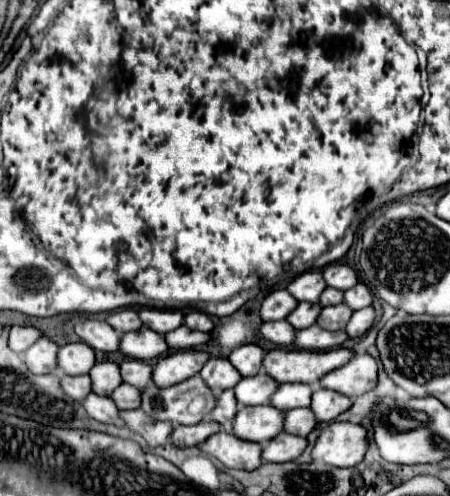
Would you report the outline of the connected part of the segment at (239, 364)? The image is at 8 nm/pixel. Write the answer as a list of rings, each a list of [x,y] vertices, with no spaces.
[[[245,343],[241,347],[237,347],[231,355],[229,361],[233,363],[233,367],[243,375],[243,377],[251,377],[257,375],[263,367],[263,347],[255,345],[255,343]]]

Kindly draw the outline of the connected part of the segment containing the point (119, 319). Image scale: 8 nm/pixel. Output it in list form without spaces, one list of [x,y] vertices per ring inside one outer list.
[[[121,309],[121,311],[115,311],[115,313],[111,313],[111,317],[107,319],[107,323],[109,323],[117,333],[139,331],[139,329],[143,327],[137,309]]]

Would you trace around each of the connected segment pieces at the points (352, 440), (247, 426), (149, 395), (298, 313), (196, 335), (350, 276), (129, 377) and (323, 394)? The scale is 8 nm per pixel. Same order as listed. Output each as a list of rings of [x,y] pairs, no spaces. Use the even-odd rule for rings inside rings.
[[[335,421],[321,431],[313,447],[313,459],[335,467],[355,467],[363,461],[367,447],[369,439],[363,425]]]
[[[239,405],[233,431],[239,439],[267,445],[275,435],[283,431],[283,423],[285,411],[273,405],[255,405],[255,407]]]
[[[195,375],[179,385],[167,387],[167,389],[159,389],[155,385],[151,385],[149,389],[141,391],[143,403],[141,409],[155,421],[171,421],[175,425],[193,425],[203,421],[209,411],[215,407],[215,395],[213,391],[205,385],[205,381]],[[203,397],[205,407],[195,411],[191,409],[191,403]]]
[[[299,303],[297,309],[287,317],[287,321],[295,327],[295,329],[305,329],[305,327],[311,327],[319,313],[321,313],[321,305],[319,303]]]
[[[181,325],[179,329],[171,331],[171,333],[165,333],[165,339],[169,343],[171,349],[193,349],[197,345],[203,345],[211,339],[209,333],[203,333],[203,331],[195,331],[195,329],[189,329],[187,325]]]
[[[331,263],[323,269],[323,277],[327,281],[329,287],[335,287],[335,289],[341,289],[341,291],[347,291],[351,287],[357,285],[357,275],[351,267],[347,265],[341,265],[341,263]]]
[[[129,359],[121,363],[121,377],[125,383],[143,389],[149,387],[151,383],[151,373],[153,373],[153,365],[147,361],[139,361],[139,359]]]
[[[319,387],[313,393],[313,401],[311,401],[311,409],[317,415],[319,423],[329,423],[333,419],[337,419],[341,413],[345,413],[349,407],[353,405],[353,401],[337,391],[329,391]]]

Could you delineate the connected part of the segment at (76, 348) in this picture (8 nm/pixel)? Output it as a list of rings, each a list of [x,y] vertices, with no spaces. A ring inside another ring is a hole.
[[[69,343],[59,349],[59,371],[65,375],[87,375],[95,365],[95,351],[87,343]]]

